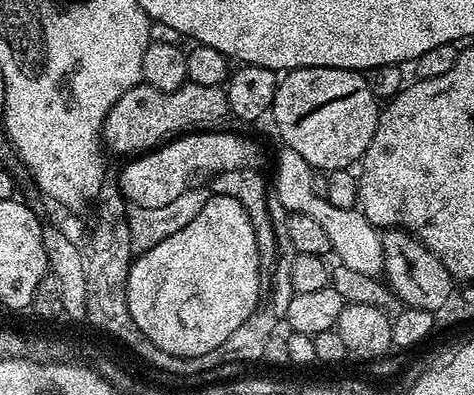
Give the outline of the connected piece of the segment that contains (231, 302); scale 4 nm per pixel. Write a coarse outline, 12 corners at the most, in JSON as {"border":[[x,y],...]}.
{"border":[[211,194],[131,262],[128,313],[169,354],[260,307],[244,205]]}

